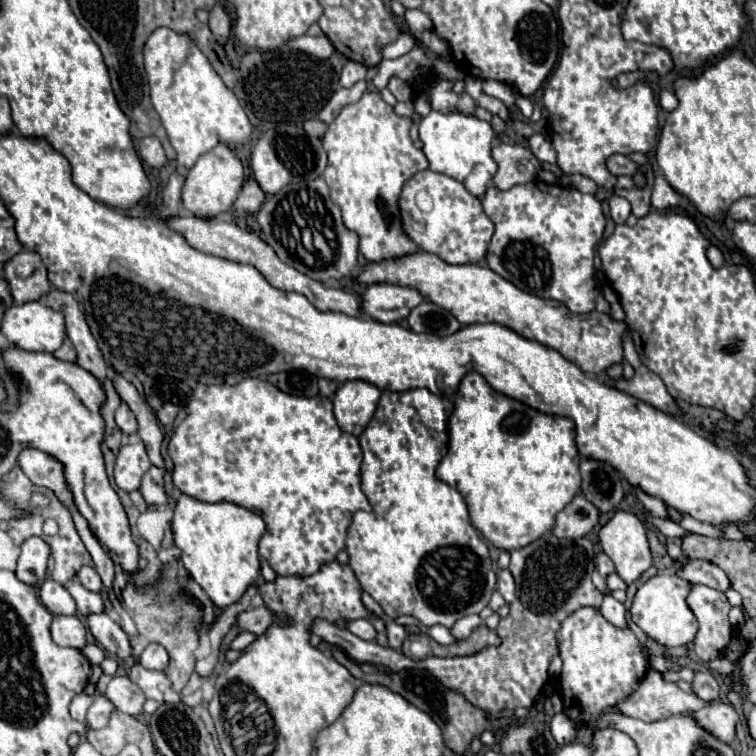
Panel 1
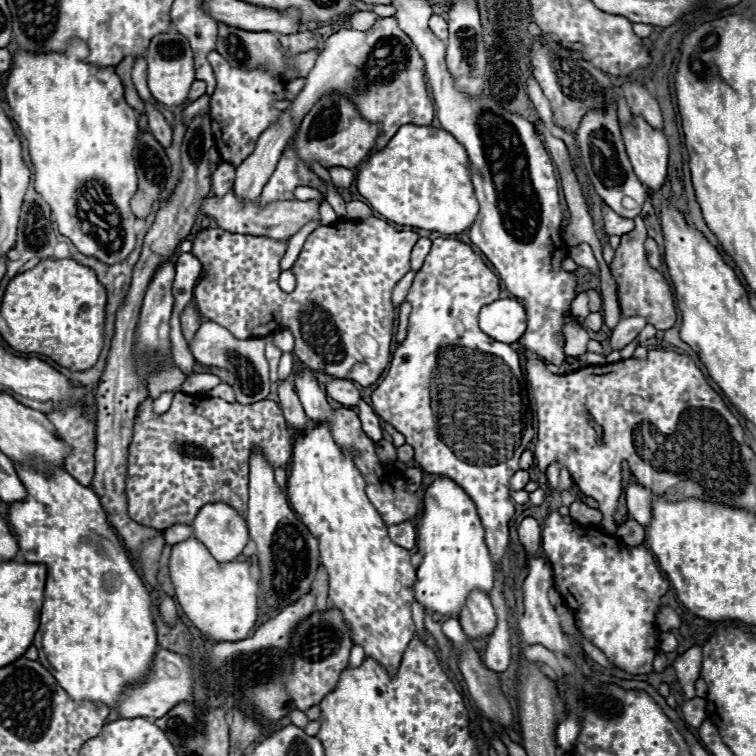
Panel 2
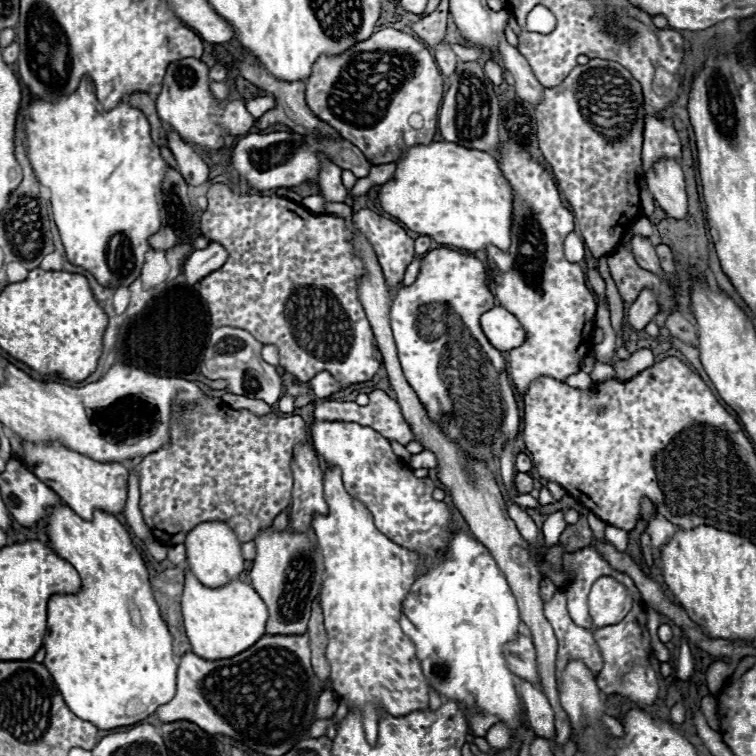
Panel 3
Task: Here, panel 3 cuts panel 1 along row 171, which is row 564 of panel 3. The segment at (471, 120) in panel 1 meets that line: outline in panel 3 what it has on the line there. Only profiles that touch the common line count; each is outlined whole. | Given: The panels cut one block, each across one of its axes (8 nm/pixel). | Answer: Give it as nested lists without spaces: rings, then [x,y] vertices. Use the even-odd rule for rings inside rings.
[[[454,530],[446,554],[412,584],[408,596],[402,600],[402,608],[412,626],[408,636],[416,644],[416,654],[422,664],[424,676],[438,694],[464,704],[474,736],[486,736],[488,728],[500,720],[510,726],[512,734],[516,734],[522,712],[520,694],[516,690],[518,678],[506,668],[502,646],[516,638],[520,616],[516,598],[510,592],[510,586],[506,584],[506,578],[496,566],[490,552],[466,532]],[[474,706],[478,706],[478,714],[474,714]]]

